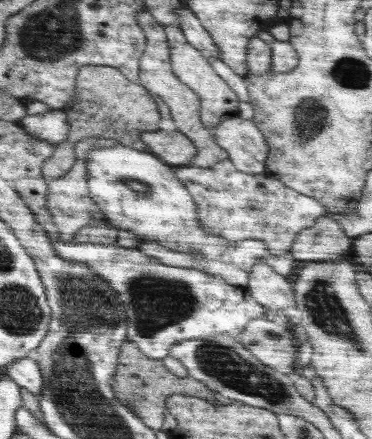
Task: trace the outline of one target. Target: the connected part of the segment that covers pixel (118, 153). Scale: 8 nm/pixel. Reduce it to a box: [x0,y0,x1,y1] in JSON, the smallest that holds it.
[87,145,297,275]

